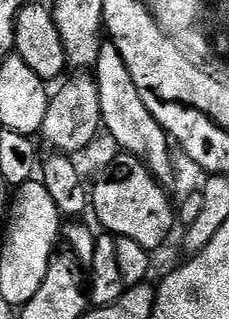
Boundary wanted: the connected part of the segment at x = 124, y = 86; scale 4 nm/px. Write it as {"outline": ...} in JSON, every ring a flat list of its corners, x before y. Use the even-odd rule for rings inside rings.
{"outline":[[112,42,102,43,95,65,95,79,104,131,109,131,110,138,121,147,118,149,122,153,142,160,157,180,164,182,173,172,173,156,169,153,171,141,159,126,159,122,151,118,147,106,143,106,143,98,139,98,139,90,135,90,135,82,131,82,131,74]]}

